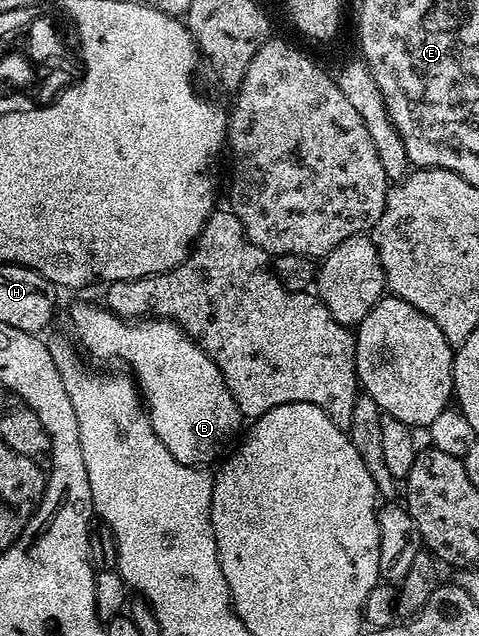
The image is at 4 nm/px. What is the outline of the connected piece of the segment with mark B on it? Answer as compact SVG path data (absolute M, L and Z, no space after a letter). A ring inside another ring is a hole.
M89 303L75 304L69 311L69 323L73 326L74 337L72 338L76 346L90 360L93 358L101 363L109 363L112 359L118 359L119 362L126 363L130 367L128 370L136 382L138 391L141 392L151 425L159 441L167 445L167 453L171 453L175 461L188 467L204 468L209 465L205 463L211 462L225 446L228 448L238 438L242 430L243 416L223 381L223 373L219 373L213 358L176 323L152 317L146 317L140 321L120 319L104 306L92 307Z

